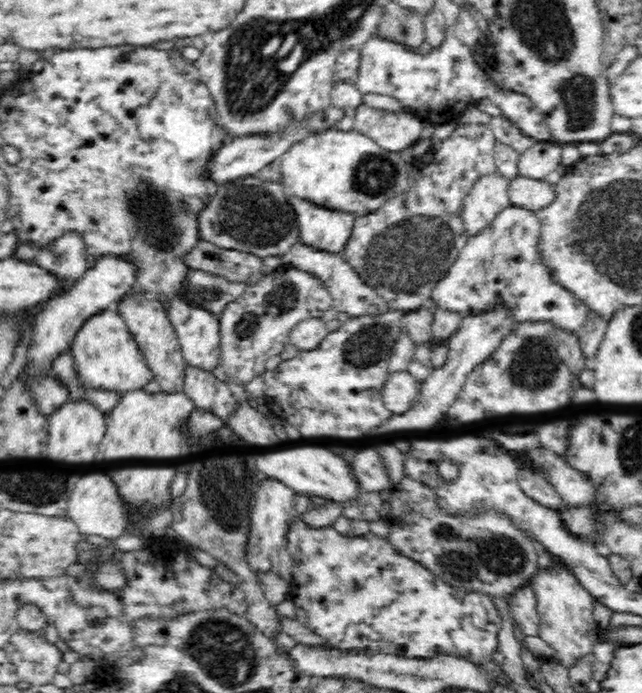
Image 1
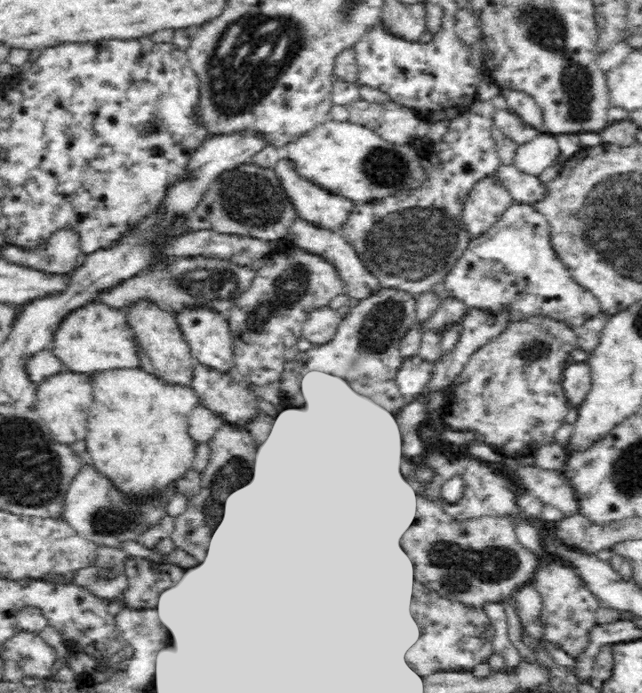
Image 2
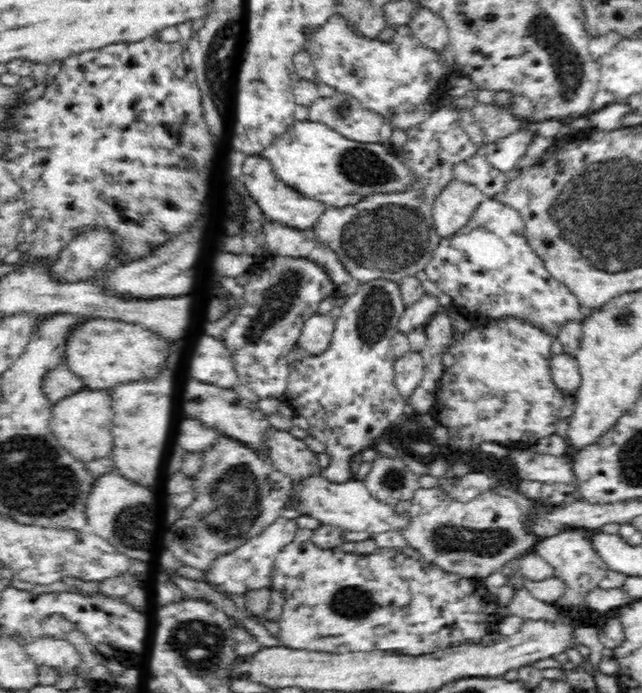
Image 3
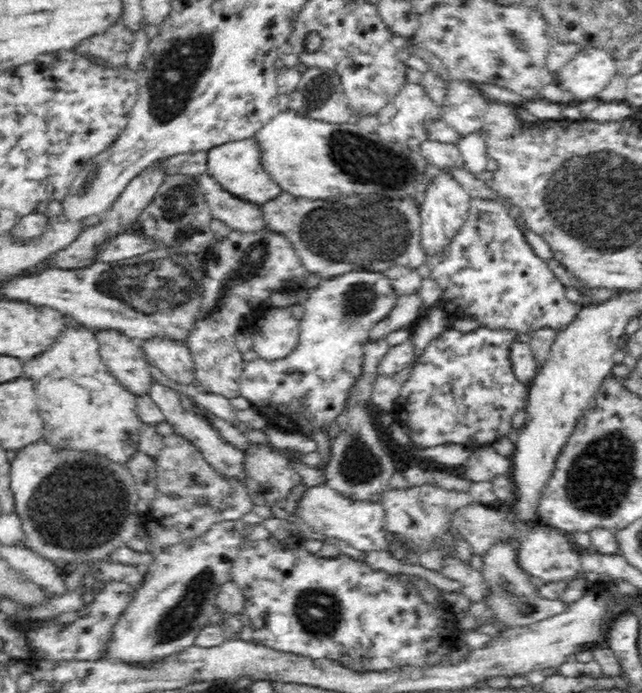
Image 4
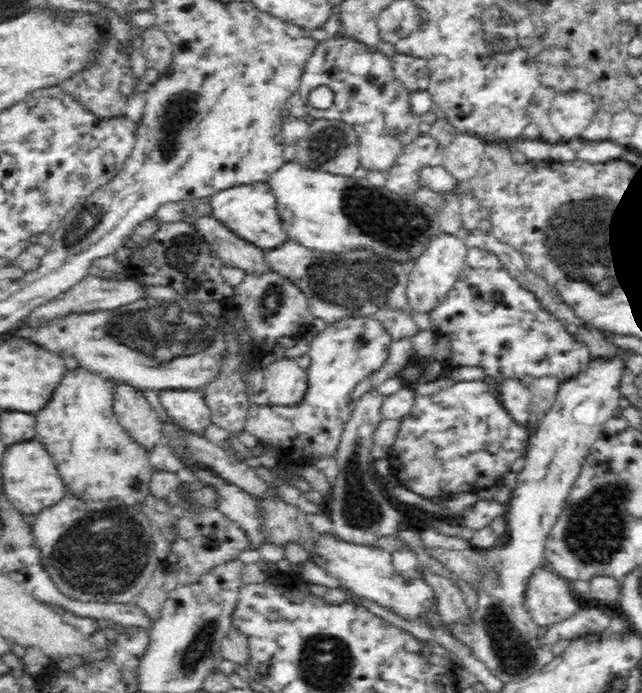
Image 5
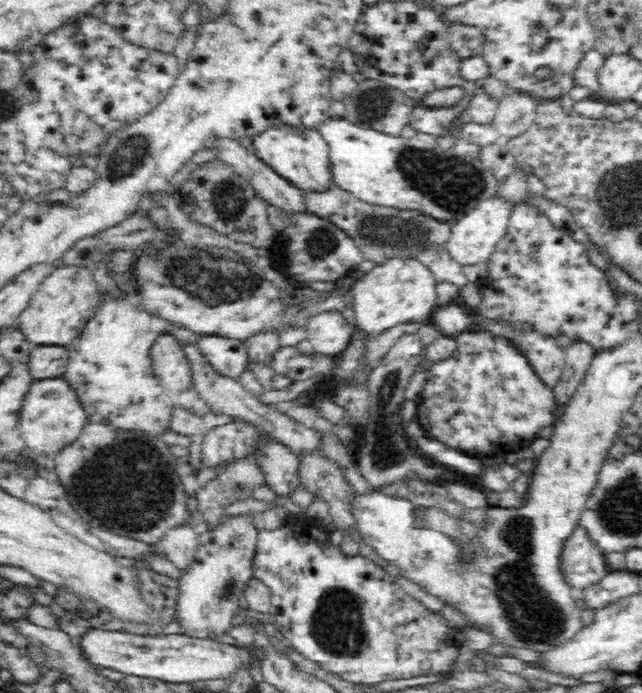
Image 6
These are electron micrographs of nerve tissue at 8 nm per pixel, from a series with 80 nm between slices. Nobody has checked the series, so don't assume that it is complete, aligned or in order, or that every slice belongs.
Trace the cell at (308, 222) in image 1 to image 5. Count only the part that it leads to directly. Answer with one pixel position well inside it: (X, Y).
(251, 210)

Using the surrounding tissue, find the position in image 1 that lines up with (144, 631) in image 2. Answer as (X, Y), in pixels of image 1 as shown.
(158, 634)

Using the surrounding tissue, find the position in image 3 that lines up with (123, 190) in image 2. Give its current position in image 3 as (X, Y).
(158, 208)

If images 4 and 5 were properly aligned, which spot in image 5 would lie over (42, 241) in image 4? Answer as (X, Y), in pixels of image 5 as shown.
(40, 285)

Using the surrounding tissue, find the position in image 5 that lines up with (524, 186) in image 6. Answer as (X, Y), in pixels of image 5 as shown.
(475, 228)

